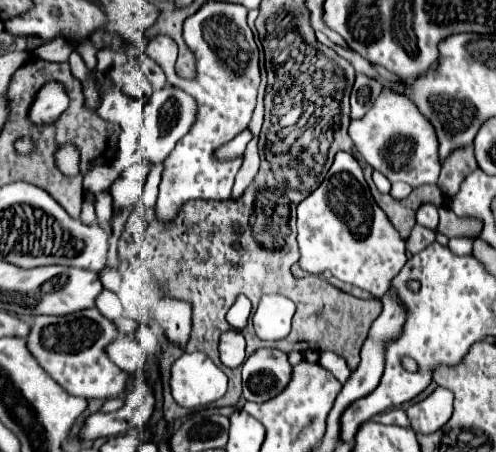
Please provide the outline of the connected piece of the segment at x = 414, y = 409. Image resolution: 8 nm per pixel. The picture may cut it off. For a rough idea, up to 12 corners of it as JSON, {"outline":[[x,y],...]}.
{"outline":[[437,387],[407,409],[415,433],[435,433],[453,413],[453,393]]}

